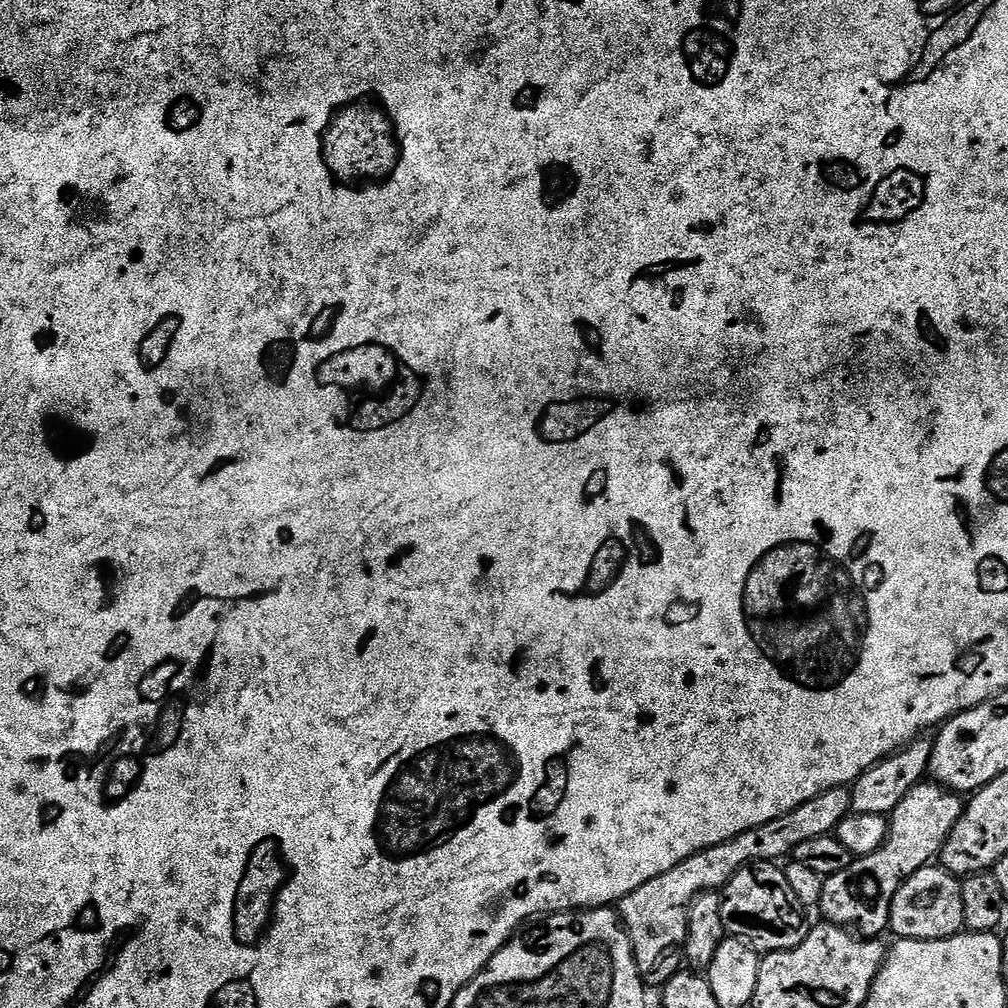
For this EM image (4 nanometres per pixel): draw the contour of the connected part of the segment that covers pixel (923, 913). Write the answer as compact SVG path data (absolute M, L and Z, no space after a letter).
M943 866L918 870L900 885L890 906L888 926L893 937L901 940L941 940L965 931L962 918L962 883Z

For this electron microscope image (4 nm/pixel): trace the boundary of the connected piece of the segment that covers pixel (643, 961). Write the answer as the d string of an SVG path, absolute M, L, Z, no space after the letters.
M847 787L820 792L818 798L802 802L798 810L790 810L790 814L774 818L774 822L746 830L718 846L695 852L686 858L686 862L674 866L674 870L666 870L666 874L650 878L650 882L623 896L618 901L620 923L630 938L634 962L645 985L663 986L675 972L681 971L684 943L688 937L688 911L700 893L723 890L730 878L734 878L734 874L738 874L738 870L747 864L754 864L758 860L780 862L783 856L791 857L792 851L802 842L833 835L837 826L851 812L852 794Z

